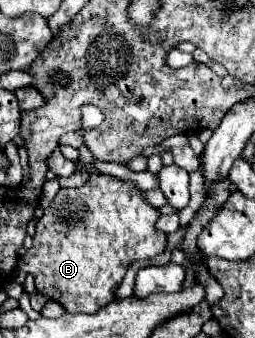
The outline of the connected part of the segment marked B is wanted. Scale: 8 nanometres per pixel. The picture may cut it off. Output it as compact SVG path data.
M89 173L89 179L85 181L85 185L77 187L77 189L61 189L53 201L53 205L49 209L45 209L43 217L39 219L37 227L35 227L35 235L33 235L33 247L27 251L27 255L23 255L23 259L19 261L19 269L33 275L35 279L35 287L47 297L47 299L53 299L57 303L61 303L67 313L95 313L97 309L101 309L103 305L107 305L111 301L111 297L115 295L115 289L119 287L127 267L133 263L133 261L139 261L139 259L151 259L159 253L165 251L167 247L167 235L163 235L157 227L155 227L155 221L159 219L159 209L155 209L153 205L149 205L143 197L143 191L133 183L133 181L125 181L125 179L117 179L117 177L111 177L111 175L99 175L99 173Z

